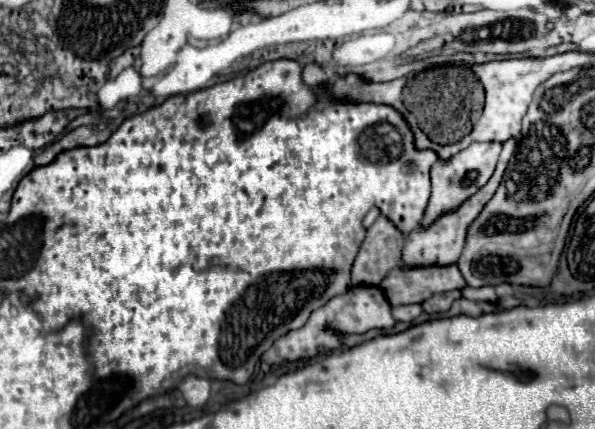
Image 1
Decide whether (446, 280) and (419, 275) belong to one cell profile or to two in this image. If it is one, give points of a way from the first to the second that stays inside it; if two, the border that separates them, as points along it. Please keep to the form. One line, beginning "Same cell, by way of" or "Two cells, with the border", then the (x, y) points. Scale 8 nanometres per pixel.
Same cell, by way of (431, 283)

